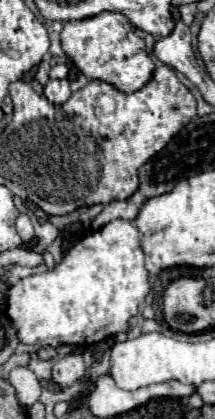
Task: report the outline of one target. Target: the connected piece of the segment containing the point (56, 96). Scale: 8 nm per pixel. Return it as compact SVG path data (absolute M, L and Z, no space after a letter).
M48 80L48 84L44 86L44 96L52 102L52 104L64 104L70 98L70 84L68 80Z

